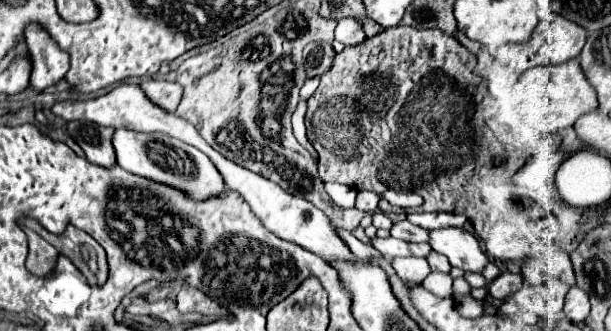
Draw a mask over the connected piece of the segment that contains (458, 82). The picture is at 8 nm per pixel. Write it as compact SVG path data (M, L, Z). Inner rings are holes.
M392 27L360 45L346 47L334 59L332 69L322 75L320 87L310 97L306 111L308 139L320 155L320 179L354 189L368 189L380 197L386 189L412 191L424 199L422 211L464 213L472 221L478 239L486 239L496 215L484 215L483 208L493 208L493 200L502 203L502 195L498 193L502 185L512 187L508 177L524 163L524 157L514 159L514 153L512 159L506 157L506 151L516 151L516 145L520 145L514 139L508 139L510 143L488 143L488 137L478 137L478 77L474 75L474 67L476 57L464 45L434 29L418 31L414 27ZM398 101L400 115L392 111ZM390 113L396 113L396 121L388 117ZM460 193L462 199L472 199L472 205L460 203Z

